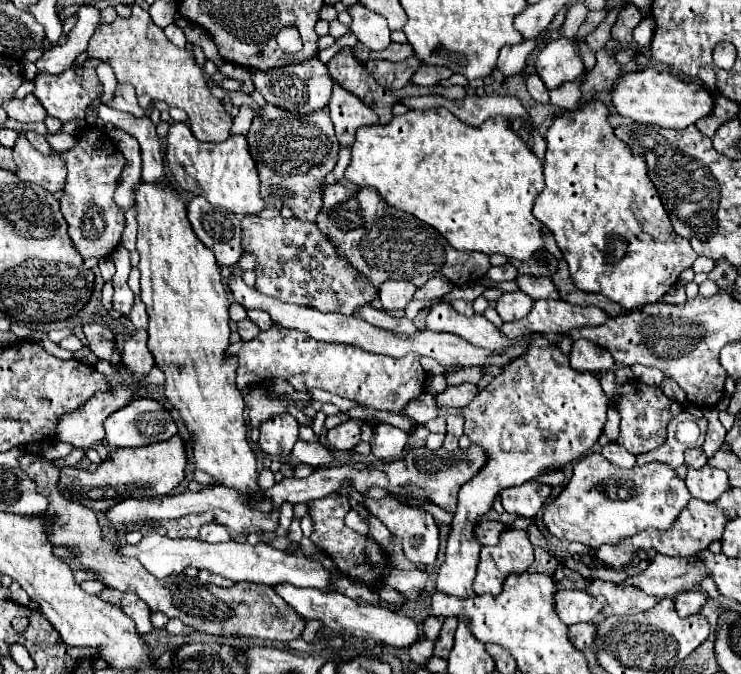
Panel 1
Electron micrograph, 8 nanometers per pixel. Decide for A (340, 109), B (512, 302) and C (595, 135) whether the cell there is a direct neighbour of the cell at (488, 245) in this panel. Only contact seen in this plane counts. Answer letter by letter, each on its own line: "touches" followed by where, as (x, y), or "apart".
A: touches (358, 129)
B: apart
C: touches (538, 195)

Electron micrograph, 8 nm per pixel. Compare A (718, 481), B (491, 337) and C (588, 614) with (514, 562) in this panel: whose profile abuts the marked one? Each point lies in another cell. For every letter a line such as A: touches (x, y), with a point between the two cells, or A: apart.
A: apart
B: touches (475, 571)
C: apart

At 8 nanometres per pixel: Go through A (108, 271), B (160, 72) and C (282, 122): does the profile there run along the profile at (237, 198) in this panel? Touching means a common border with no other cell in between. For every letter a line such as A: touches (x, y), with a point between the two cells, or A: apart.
A: apart
B: touches (203, 140)
C: touches (256, 170)

